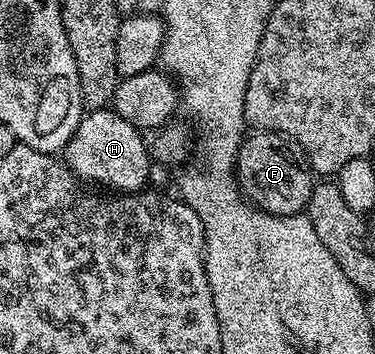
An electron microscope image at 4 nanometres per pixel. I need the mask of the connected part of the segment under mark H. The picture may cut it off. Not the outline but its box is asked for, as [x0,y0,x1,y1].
[64,107,152,194]

